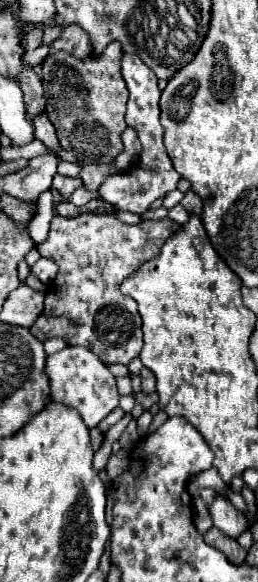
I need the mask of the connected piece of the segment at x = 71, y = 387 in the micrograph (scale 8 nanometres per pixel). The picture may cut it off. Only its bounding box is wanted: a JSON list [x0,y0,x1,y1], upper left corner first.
[46,347,118,428]

